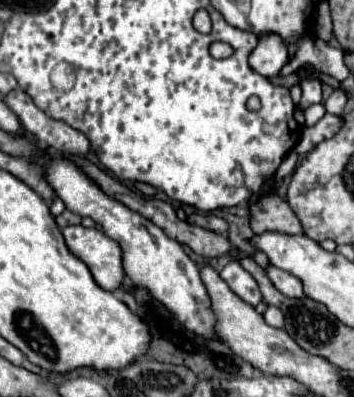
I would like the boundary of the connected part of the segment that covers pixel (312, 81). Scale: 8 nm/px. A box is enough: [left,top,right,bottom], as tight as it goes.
[298,74,322,110]

